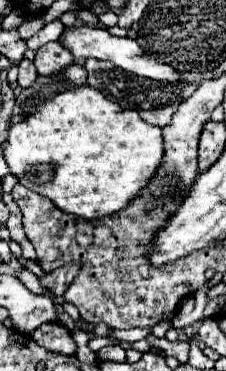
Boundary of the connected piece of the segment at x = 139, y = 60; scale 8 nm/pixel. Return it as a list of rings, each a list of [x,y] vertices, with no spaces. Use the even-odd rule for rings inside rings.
[[[65,26],[63,34],[59,36],[59,44],[65,46],[75,60],[87,60],[87,58],[97,58],[97,60],[109,60],[115,66],[137,74],[137,76],[145,76],[145,78],[153,78],[153,80],[165,80],[165,82],[175,82],[179,80],[179,74],[171,68],[165,66],[157,60],[153,60],[149,54],[143,52],[143,48],[131,40],[131,38],[117,38],[111,36],[107,30],[101,28],[91,28],[91,26]]]

